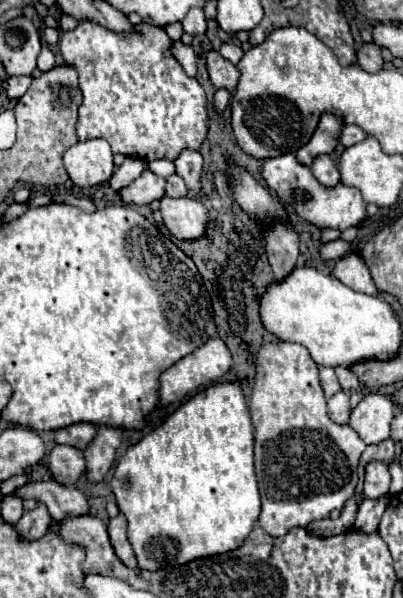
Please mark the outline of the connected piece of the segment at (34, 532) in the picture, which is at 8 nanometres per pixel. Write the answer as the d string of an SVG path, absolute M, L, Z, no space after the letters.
M38 504L38 508L30 510L30 516L22 516L16 522L16 532L24 540L40 540L46 534L50 522L52 518L48 514L48 508L44 504Z

